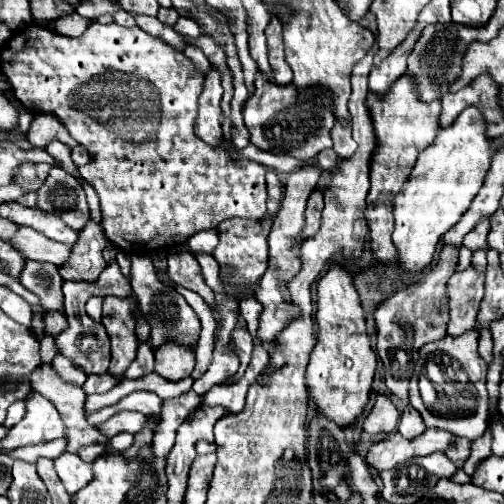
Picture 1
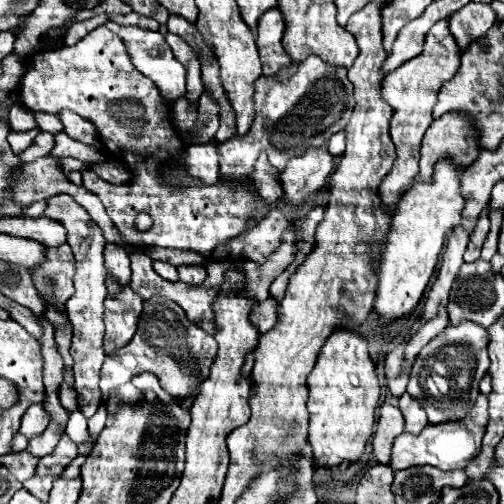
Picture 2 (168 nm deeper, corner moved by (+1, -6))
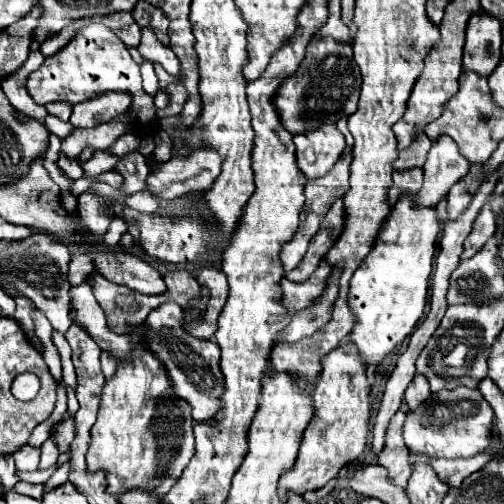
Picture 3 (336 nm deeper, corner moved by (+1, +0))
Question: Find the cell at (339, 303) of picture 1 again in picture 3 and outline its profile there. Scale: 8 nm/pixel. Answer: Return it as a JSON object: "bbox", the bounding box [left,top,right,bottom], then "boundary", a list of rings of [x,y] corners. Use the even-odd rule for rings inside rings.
{"bbox":[279,344,371,502],"boundary":[[[351,344],[335,348],[323,358],[323,370],[313,390],[313,402],[317,406],[317,414],[305,430],[299,458],[295,466],[279,480],[279,496],[283,502],[287,494],[303,496],[305,492],[323,488],[339,474],[345,464],[359,458],[365,450],[371,416],[369,380],[365,374],[365,366],[361,366],[361,362],[357,360],[357,350],[353,350]]]}

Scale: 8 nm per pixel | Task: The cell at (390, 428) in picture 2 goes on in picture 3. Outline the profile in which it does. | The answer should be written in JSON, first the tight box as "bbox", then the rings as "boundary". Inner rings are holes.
{"bbox":[377,410,411,488],"boundary":[[[401,410],[391,418],[391,424],[387,430],[387,444],[377,458],[379,466],[383,466],[389,472],[389,480],[399,488],[407,486],[407,480],[411,474],[411,452],[405,446],[401,436],[403,420],[405,420],[405,414]]]}

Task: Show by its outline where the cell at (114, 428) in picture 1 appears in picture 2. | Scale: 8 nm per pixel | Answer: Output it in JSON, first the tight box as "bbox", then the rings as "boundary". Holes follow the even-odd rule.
{"bbox":[65,414,93,444],"boundary":[[[71,414],[65,432],[67,432],[69,438],[75,440],[77,444],[93,442],[93,438],[91,438],[91,434],[89,434],[89,428],[87,428],[87,418],[85,418],[83,414]]]}

